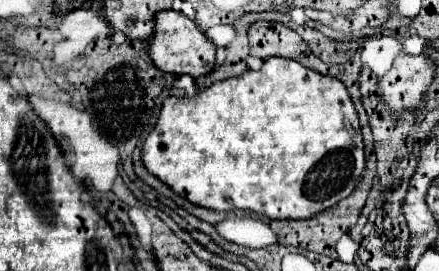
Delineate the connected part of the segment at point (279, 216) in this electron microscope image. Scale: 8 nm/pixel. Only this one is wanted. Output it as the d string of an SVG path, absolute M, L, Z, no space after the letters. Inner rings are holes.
M267 58L263 68L257 72L245 72L239 78L229 78L229 80L221 80L211 84L209 88L205 88L203 92L199 92L193 98L167 98L163 102L163 110L159 116L159 122L155 126L157 130L153 130L143 146L143 162L147 166L147 170L151 174L155 174L159 180L163 180L169 188L173 188L179 196L187 198L189 202L209 208L209 210L221 210L221 212L229 212L229 210L251 210L257 214L263 214L267 218L273 220L283 220L283 218L291 218L291 220L307 220L331 206L335 206L337 202L341 202L343 198L351 196L351 192L357 188L357 180L365 170L365 152L363 152L363 136L361 136L361 126L359 126L359 118L355 112L355 106L351 102L351 96L347 92L347 86L335 78L335 76L323 76L311 68L301 66L299 62L293 62L289 58ZM269 150L327 150L327 162L261 162L261 158L269 156Z

